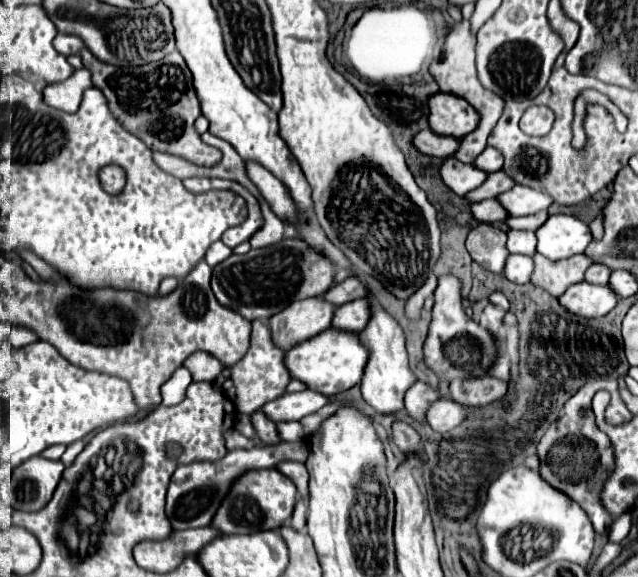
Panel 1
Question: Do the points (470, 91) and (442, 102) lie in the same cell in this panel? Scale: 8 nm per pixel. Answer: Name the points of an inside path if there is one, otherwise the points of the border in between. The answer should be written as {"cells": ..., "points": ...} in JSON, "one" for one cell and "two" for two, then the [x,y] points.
{"cells":"two","points":[[440,92],[452,93],[462,97],[478,113],[479,124],[477,128],[460,140]]}

